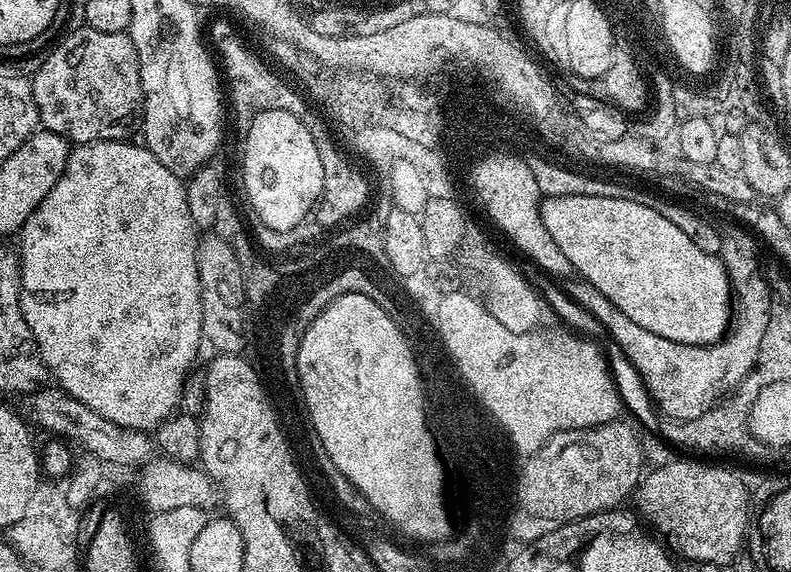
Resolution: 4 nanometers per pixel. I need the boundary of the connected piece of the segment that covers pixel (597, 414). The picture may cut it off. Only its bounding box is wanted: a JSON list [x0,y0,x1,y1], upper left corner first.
[438,291,622,453]

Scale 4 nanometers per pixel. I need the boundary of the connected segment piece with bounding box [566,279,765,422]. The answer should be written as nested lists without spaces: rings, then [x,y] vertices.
[[[586,279],[567,285],[566,290],[573,301],[597,319],[605,333],[610,334],[609,339],[639,371],[656,408],[679,421],[701,417],[729,392],[735,391],[755,369],[765,323],[756,308],[752,308],[752,324],[736,324],[735,318],[730,316],[724,339],[713,345],[678,345],[631,321]]]

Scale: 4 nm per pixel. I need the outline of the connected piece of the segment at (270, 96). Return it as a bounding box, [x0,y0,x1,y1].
[208,20,308,126]

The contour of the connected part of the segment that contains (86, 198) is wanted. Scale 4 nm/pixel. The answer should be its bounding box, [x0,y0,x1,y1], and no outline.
[18,140,204,433]

